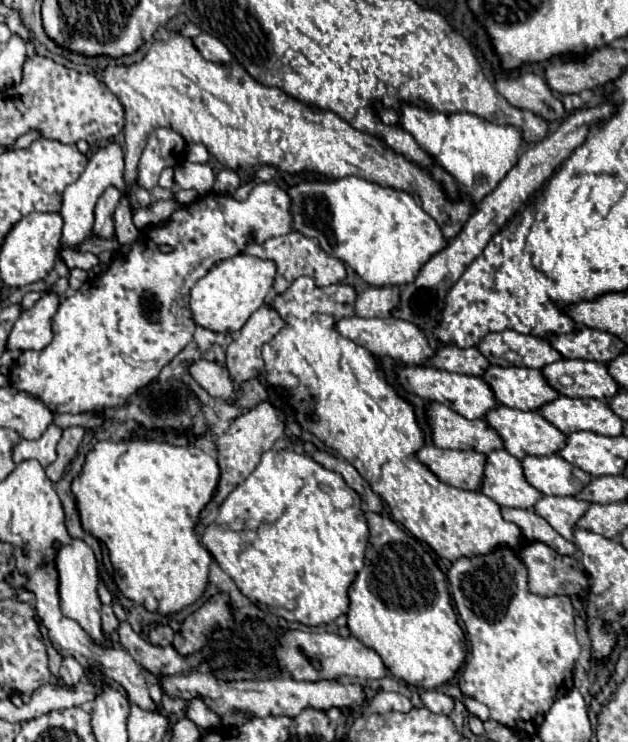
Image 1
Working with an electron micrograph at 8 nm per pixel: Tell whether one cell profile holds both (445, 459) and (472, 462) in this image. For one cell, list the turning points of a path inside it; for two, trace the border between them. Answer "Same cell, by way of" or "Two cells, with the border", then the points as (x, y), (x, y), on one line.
Same cell, by way of (460, 463)

